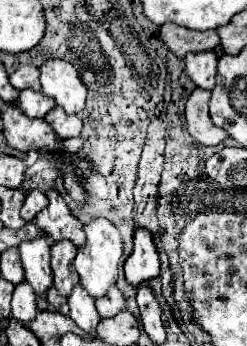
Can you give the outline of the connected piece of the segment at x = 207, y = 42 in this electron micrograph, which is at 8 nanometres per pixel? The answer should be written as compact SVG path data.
M165 23L159 29L159 37L165 47L183 59L187 53L209 51L219 45L219 37L215 31L189 31L185 27L177 27L173 23Z

